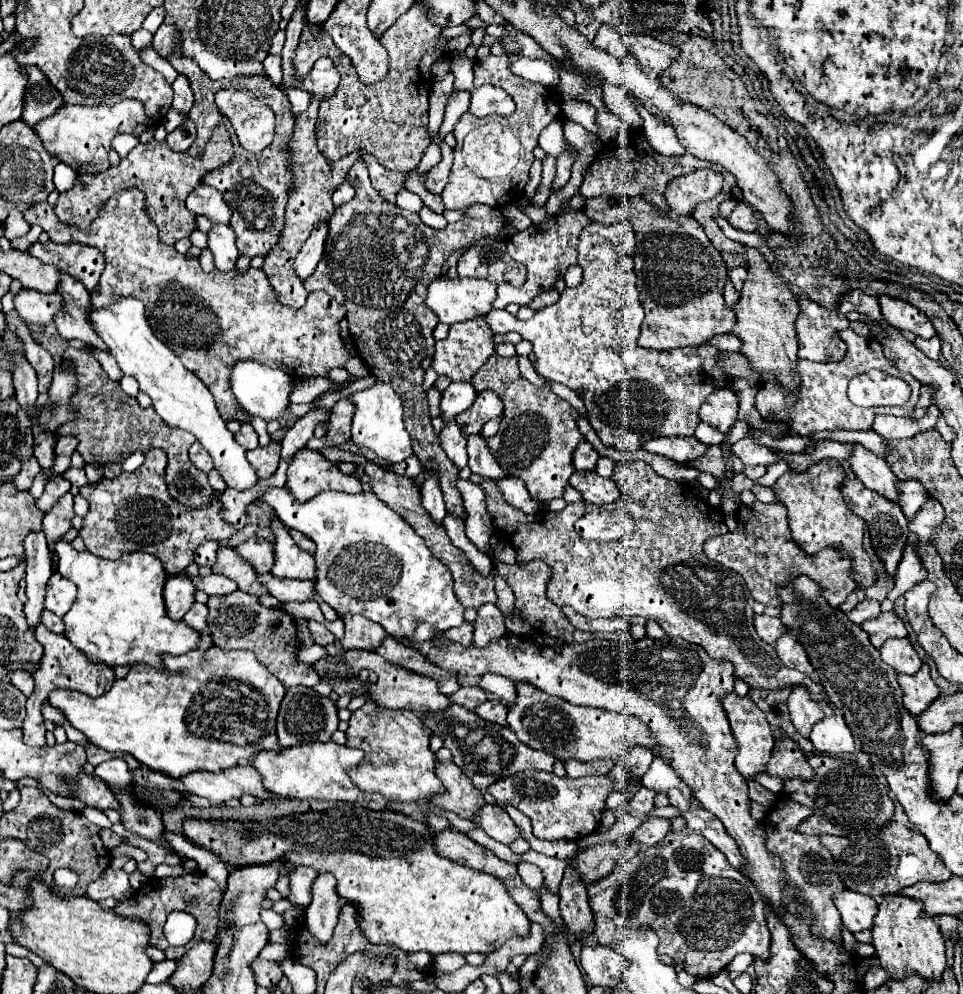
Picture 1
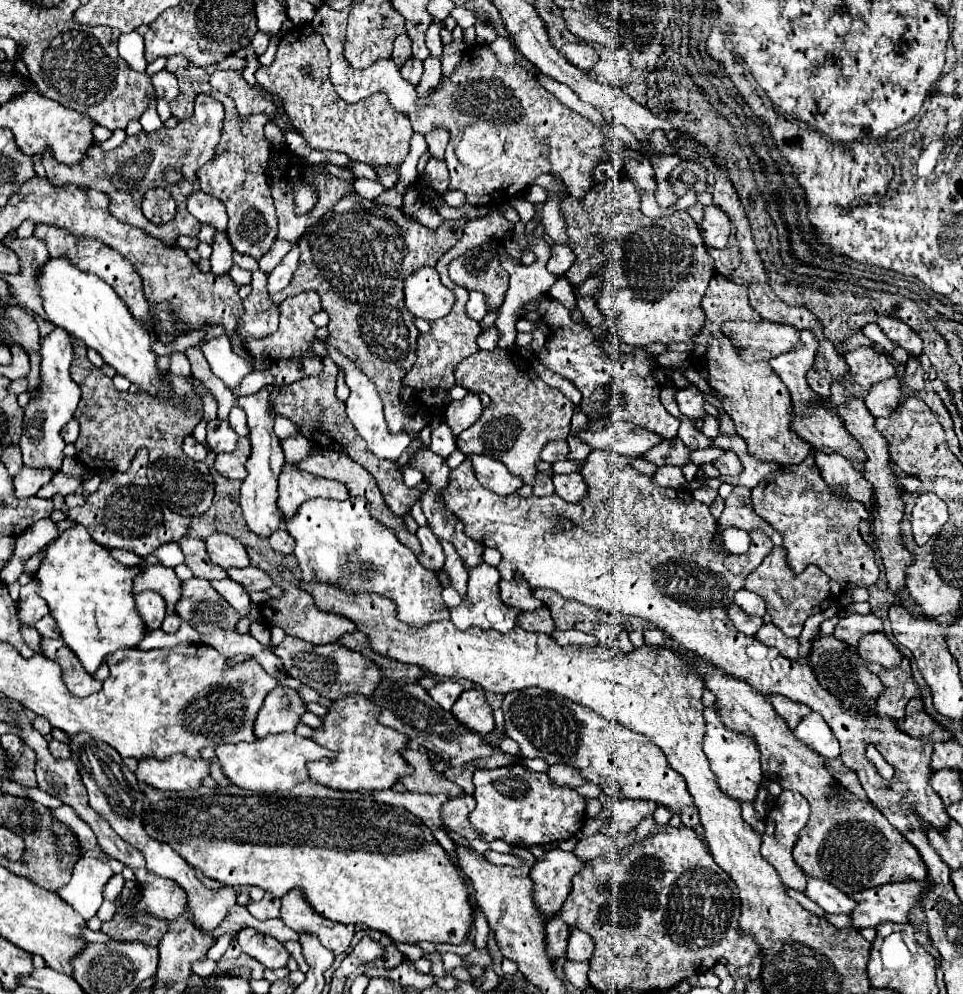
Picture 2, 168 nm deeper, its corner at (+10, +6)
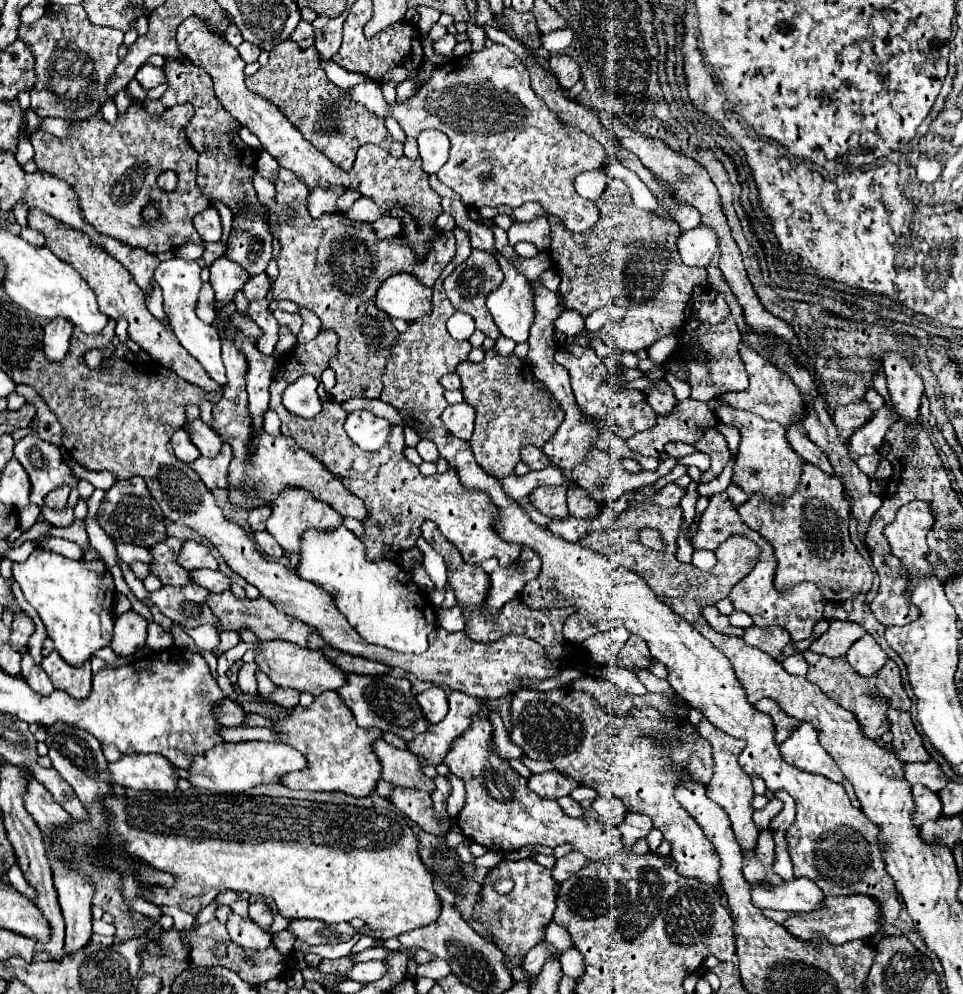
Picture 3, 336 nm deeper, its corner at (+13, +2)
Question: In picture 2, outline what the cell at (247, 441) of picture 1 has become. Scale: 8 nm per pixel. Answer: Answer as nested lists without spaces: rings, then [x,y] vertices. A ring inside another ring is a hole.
[[[212,419],[208,421],[208,445],[218,451],[234,451],[238,443],[238,433],[230,427],[228,421]]]

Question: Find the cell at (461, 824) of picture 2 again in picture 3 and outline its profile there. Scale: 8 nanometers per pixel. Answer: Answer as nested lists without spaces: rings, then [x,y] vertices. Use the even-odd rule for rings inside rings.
[[[395,787],[391,791],[389,801],[411,821],[415,821],[423,831],[433,833],[437,837],[443,835],[447,829],[445,823],[439,823],[433,815],[433,801],[427,791],[419,789],[407,789],[407,787]]]

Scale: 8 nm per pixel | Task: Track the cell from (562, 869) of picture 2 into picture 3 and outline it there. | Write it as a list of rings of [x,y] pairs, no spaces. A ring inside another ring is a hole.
[[[531,859],[523,861],[499,861],[485,877],[481,885],[481,897],[477,903],[477,909],[473,913],[473,919],[479,923],[485,923],[487,927],[487,937],[505,953],[509,961],[513,961],[515,967],[523,965],[523,959],[531,947],[543,941],[543,929],[545,925],[553,919],[555,911],[555,887],[557,883],[551,877],[551,871],[541,867],[539,863]],[[507,877],[515,881],[515,887],[509,895],[497,895],[493,891],[493,881]]]

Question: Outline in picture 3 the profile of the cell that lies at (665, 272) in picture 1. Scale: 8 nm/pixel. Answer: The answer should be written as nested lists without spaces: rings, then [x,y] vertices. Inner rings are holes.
[[[609,179],[603,195],[595,201],[599,209],[599,221],[583,233],[571,233],[559,217],[549,217],[551,227],[551,245],[549,257],[557,267],[557,275],[561,279],[559,293],[565,301],[565,309],[573,309],[583,317],[591,315],[603,307],[621,307],[625,315],[621,321],[609,321],[601,327],[601,339],[605,345],[615,347],[619,351],[639,351],[651,347],[657,339],[675,333],[691,313],[691,303],[697,299],[707,285],[707,271],[691,269],[679,261],[679,253],[675,249],[681,229],[675,221],[665,221],[653,211],[645,211],[633,205],[627,185],[621,179]]]

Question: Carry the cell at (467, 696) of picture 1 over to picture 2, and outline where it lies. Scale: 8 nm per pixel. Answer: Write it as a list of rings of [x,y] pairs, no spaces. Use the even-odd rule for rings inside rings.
[[[448,679],[448,681],[436,683],[428,693],[430,693],[430,697],[432,697],[438,705],[442,705],[442,709],[452,709],[452,705],[454,705],[456,699],[462,695],[462,691],[464,691],[464,687],[462,687],[460,683]]]

